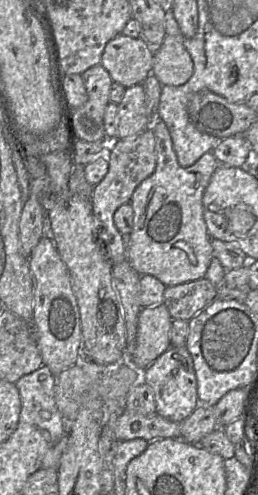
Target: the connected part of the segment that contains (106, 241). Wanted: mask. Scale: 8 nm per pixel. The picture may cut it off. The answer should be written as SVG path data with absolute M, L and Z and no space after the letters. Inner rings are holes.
M145 129L136 136L113 140L108 173L94 186L92 205L93 214L98 221L98 239L105 247L106 255L112 264L128 260L123 236L114 223L114 213L121 205L130 203L138 185L155 171L155 146L156 140L152 129Z

